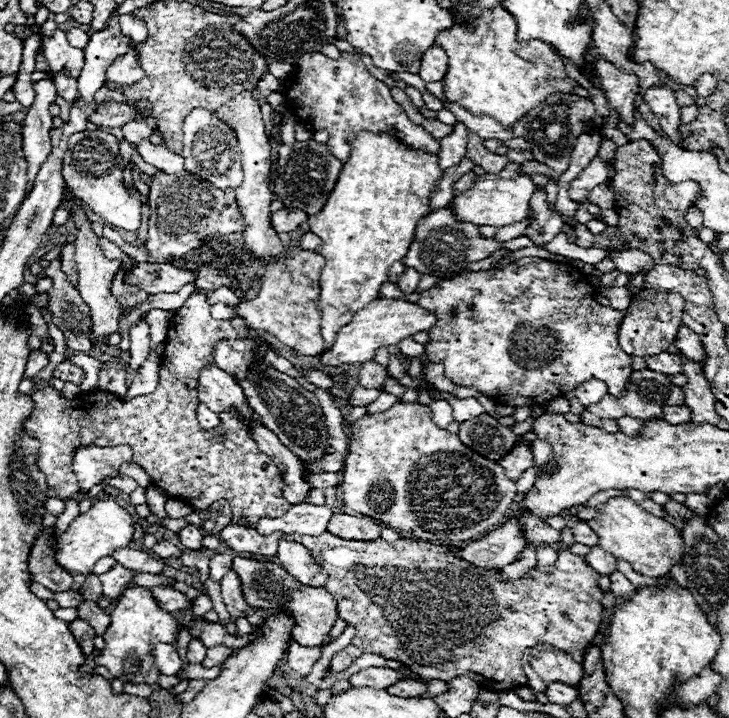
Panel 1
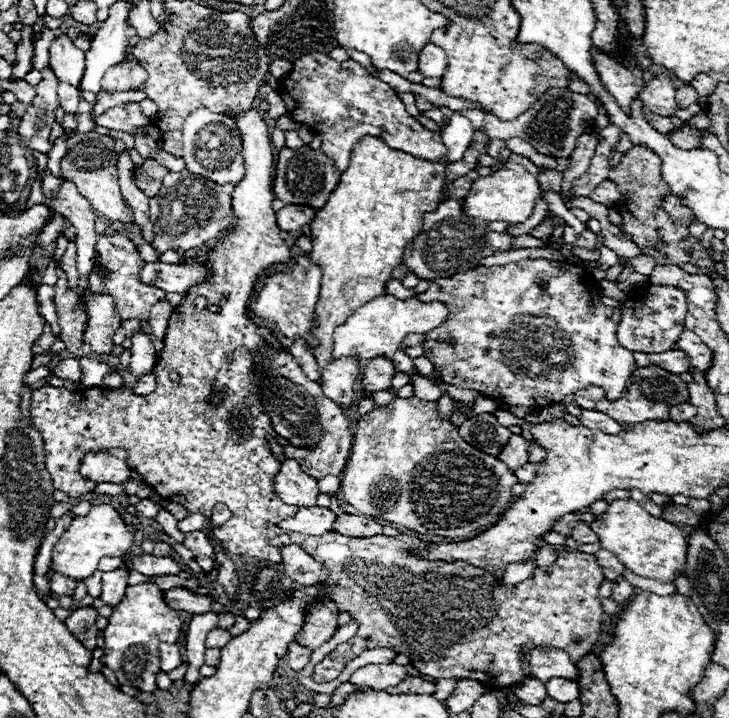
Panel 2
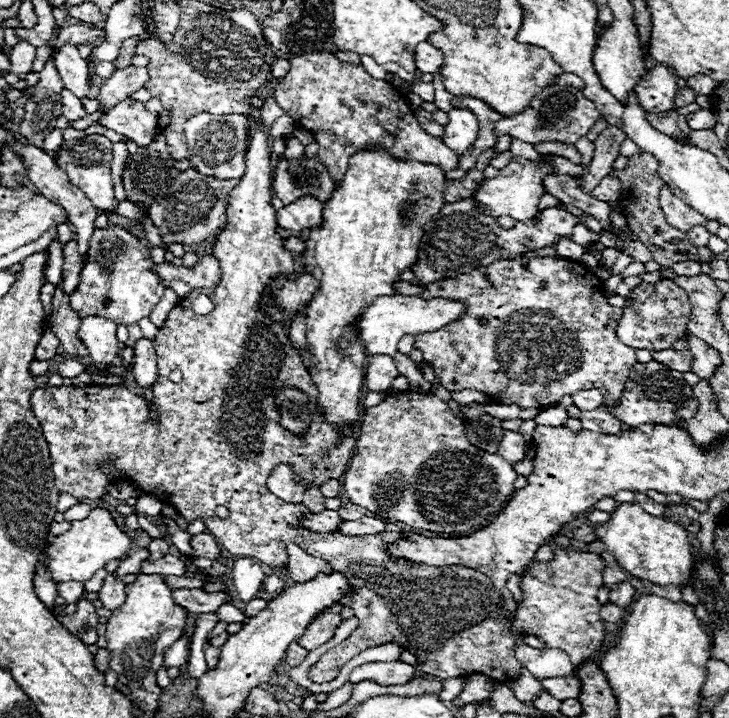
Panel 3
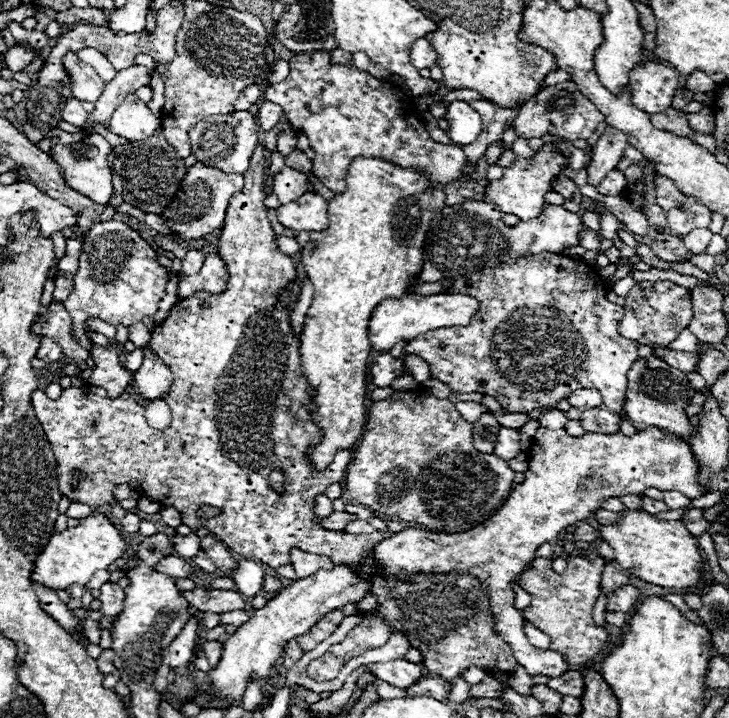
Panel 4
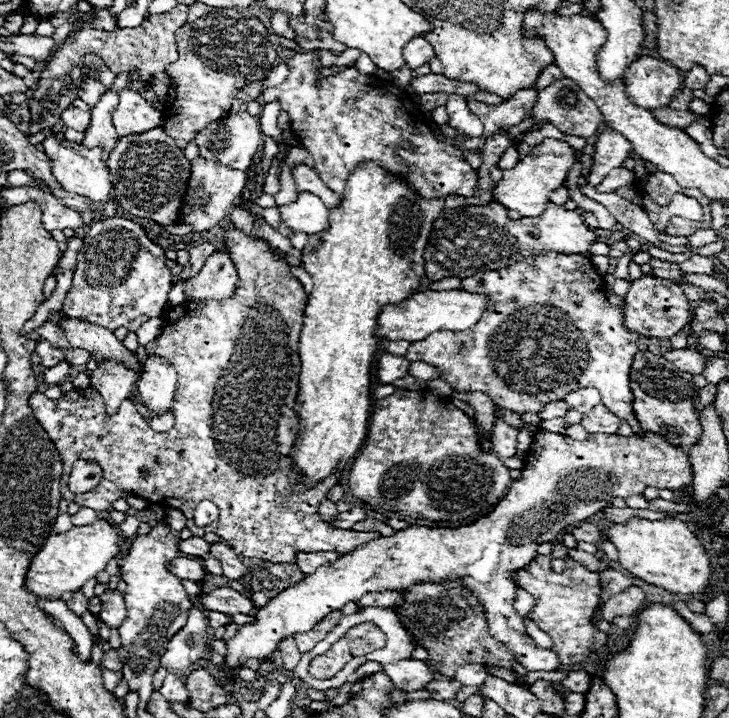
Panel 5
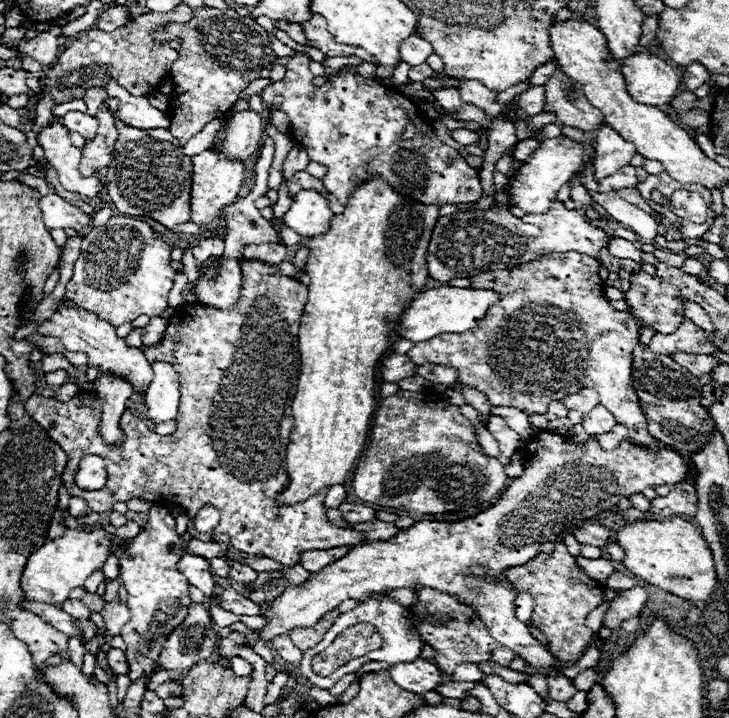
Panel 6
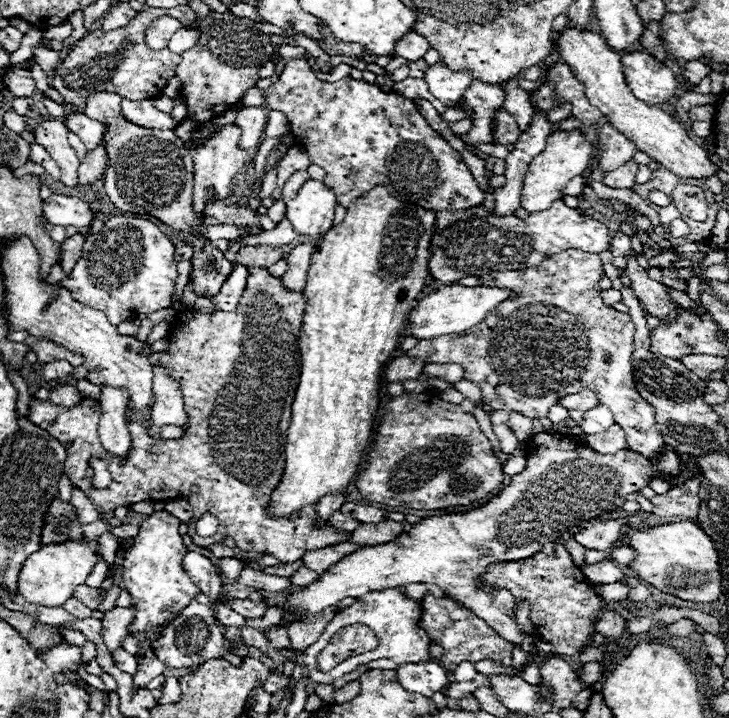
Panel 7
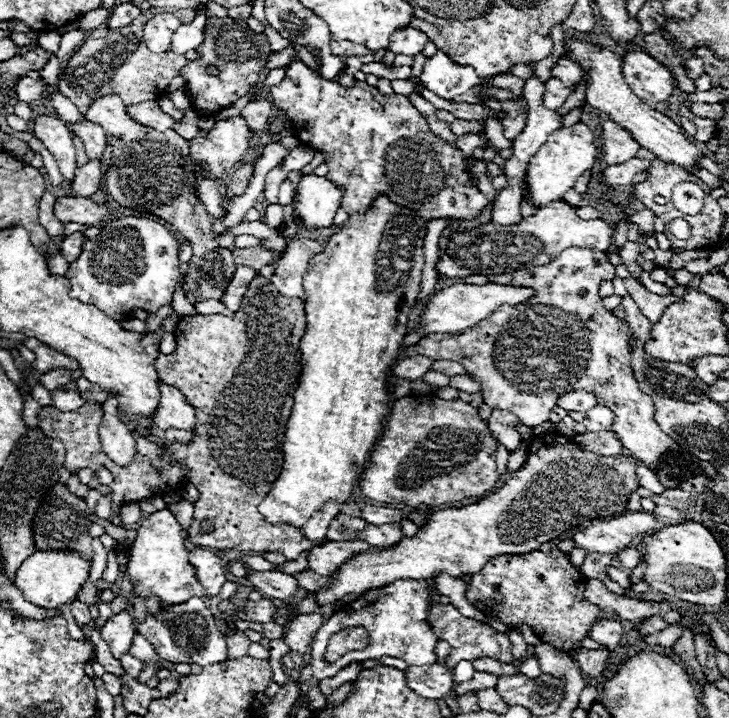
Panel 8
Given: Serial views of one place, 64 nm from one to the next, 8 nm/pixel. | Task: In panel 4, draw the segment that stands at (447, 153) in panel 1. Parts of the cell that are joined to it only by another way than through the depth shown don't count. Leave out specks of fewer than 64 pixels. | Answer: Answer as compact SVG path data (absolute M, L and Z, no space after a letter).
M454 100L448 104L446 120L450 124L448 136L458 144L472 144L482 132L482 120L464 100Z

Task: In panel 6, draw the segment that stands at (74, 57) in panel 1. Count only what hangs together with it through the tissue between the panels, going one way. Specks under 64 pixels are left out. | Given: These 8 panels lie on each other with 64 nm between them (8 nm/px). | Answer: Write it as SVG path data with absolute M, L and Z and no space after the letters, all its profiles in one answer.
M90 88L90 90L86 92L86 96L84 96L84 102L86 102L86 108L88 108L86 114L96 116L98 108L100 108L106 100L108 100L106 90L102 90L102 88Z

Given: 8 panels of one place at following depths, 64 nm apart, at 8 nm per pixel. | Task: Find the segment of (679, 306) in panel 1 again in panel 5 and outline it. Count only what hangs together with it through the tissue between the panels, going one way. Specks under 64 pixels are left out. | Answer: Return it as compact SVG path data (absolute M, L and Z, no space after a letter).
M642 276L632 280L630 290L624 296L624 312L626 312L626 326L636 330L640 336L648 338L672 338L678 330L688 324L688 310L690 302L686 300L682 288L674 282L664 282L660 278Z

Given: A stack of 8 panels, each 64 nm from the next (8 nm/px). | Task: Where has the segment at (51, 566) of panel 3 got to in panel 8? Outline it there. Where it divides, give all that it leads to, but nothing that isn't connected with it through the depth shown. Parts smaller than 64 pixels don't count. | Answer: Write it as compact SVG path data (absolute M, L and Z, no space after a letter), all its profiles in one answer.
M38 550L38 552L30 554L30 558L26 558L26 562L22 562L22 566L18 568L18 574L14 578L14 584L22 590L22 594L28 602L50 610L50 608L60 608L68 600L76 598L76 592L88 578L88 570L90 570L90 564L86 560L82 560L76 552L72 554L72 552Z

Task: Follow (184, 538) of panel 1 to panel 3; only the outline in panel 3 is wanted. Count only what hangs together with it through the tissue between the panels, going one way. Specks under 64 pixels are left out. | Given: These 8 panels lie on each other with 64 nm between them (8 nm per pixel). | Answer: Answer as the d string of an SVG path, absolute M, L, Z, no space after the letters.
M198 534L192 538L192 548L194 548L194 554L196 556L204 556L204 558L210 558L210 560L218 560L222 556L222 548L220 544L216 542L216 538L212 538L212 534Z

